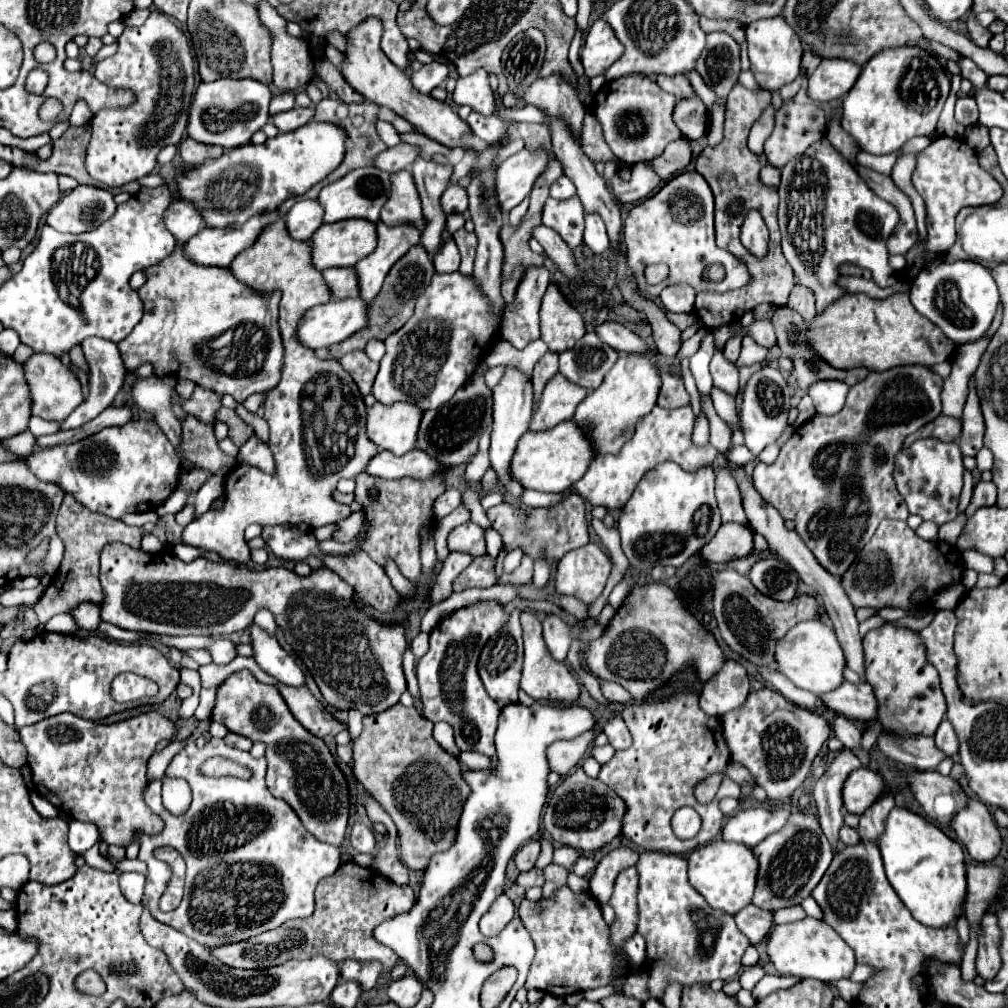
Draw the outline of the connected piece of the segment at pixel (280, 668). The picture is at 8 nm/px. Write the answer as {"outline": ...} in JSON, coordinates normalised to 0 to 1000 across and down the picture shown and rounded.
{"outline":[[[252,617],[246,621],[246,627],[248,627],[250,645],[252,645],[252,655],[264,669],[268,669],[270,673],[286,681],[302,679],[300,665],[294,661],[290,651],[282,643],[278,643],[272,631],[268,631],[264,625],[260,625]]]}

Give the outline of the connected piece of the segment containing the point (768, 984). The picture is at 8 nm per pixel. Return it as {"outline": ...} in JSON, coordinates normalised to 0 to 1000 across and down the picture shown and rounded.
{"outline":[[[760,966],[746,982],[746,988],[752,992],[752,990],[758,990],[762,988],[764,984],[770,984],[770,982],[776,982],[776,980],[782,980],[782,978],[788,978],[793,975],[794,970],[788,968],[764,968]]]}

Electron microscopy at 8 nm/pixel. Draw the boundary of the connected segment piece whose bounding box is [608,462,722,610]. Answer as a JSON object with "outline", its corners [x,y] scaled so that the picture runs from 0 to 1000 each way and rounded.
{"outline":[[[661,458],[651,462],[633,478],[627,494],[615,508],[613,528],[617,532],[617,546],[625,558],[625,567],[613,577],[605,589],[605,599],[613,605],[623,587],[633,581],[635,567],[647,562],[675,563],[687,550],[690,550],[700,536],[704,538],[716,522],[714,508],[708,494],[708,466],[696,464],[692,470],[679,468],[673,460]]]}

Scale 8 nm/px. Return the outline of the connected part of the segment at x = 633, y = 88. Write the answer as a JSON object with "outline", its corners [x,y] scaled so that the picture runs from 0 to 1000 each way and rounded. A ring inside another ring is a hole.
{"outline":[[[627,73],[607,79],[605,85],[593,89],[589,115],[593,117],[599,139],[609,155],[621,163],[631,163],[653,157],[667,139],[675,137],[675,129],[667,119],[669,105],[671,97],[667,93],[659,93],[647,77]]]}

